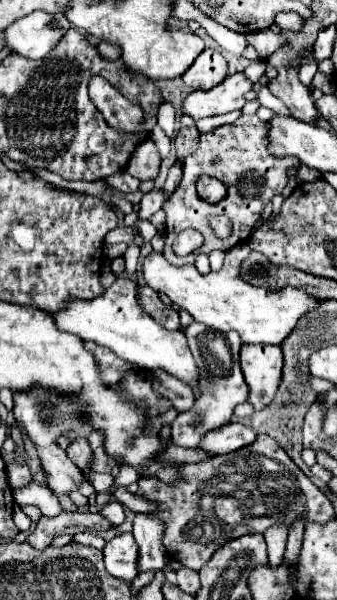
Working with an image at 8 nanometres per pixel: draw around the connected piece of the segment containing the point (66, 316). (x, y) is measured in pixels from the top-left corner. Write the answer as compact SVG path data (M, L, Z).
M119 275L111 287L103 295L99 295L93 301L81 301L75 299L69 303L67 309L53 313L59 329L67 333L79 335L83 341L95 341L97 345L103 345L111 349L115 355L121 359L127 359L129 363L135 363L141 369L155 369L161 367L167 373L179 377L187 385L197 383L199 373L193 361L193 355L187 347L187 339L183 331L169 331L155 323L139 305L137 301L139 295L139 285L125 277Z

